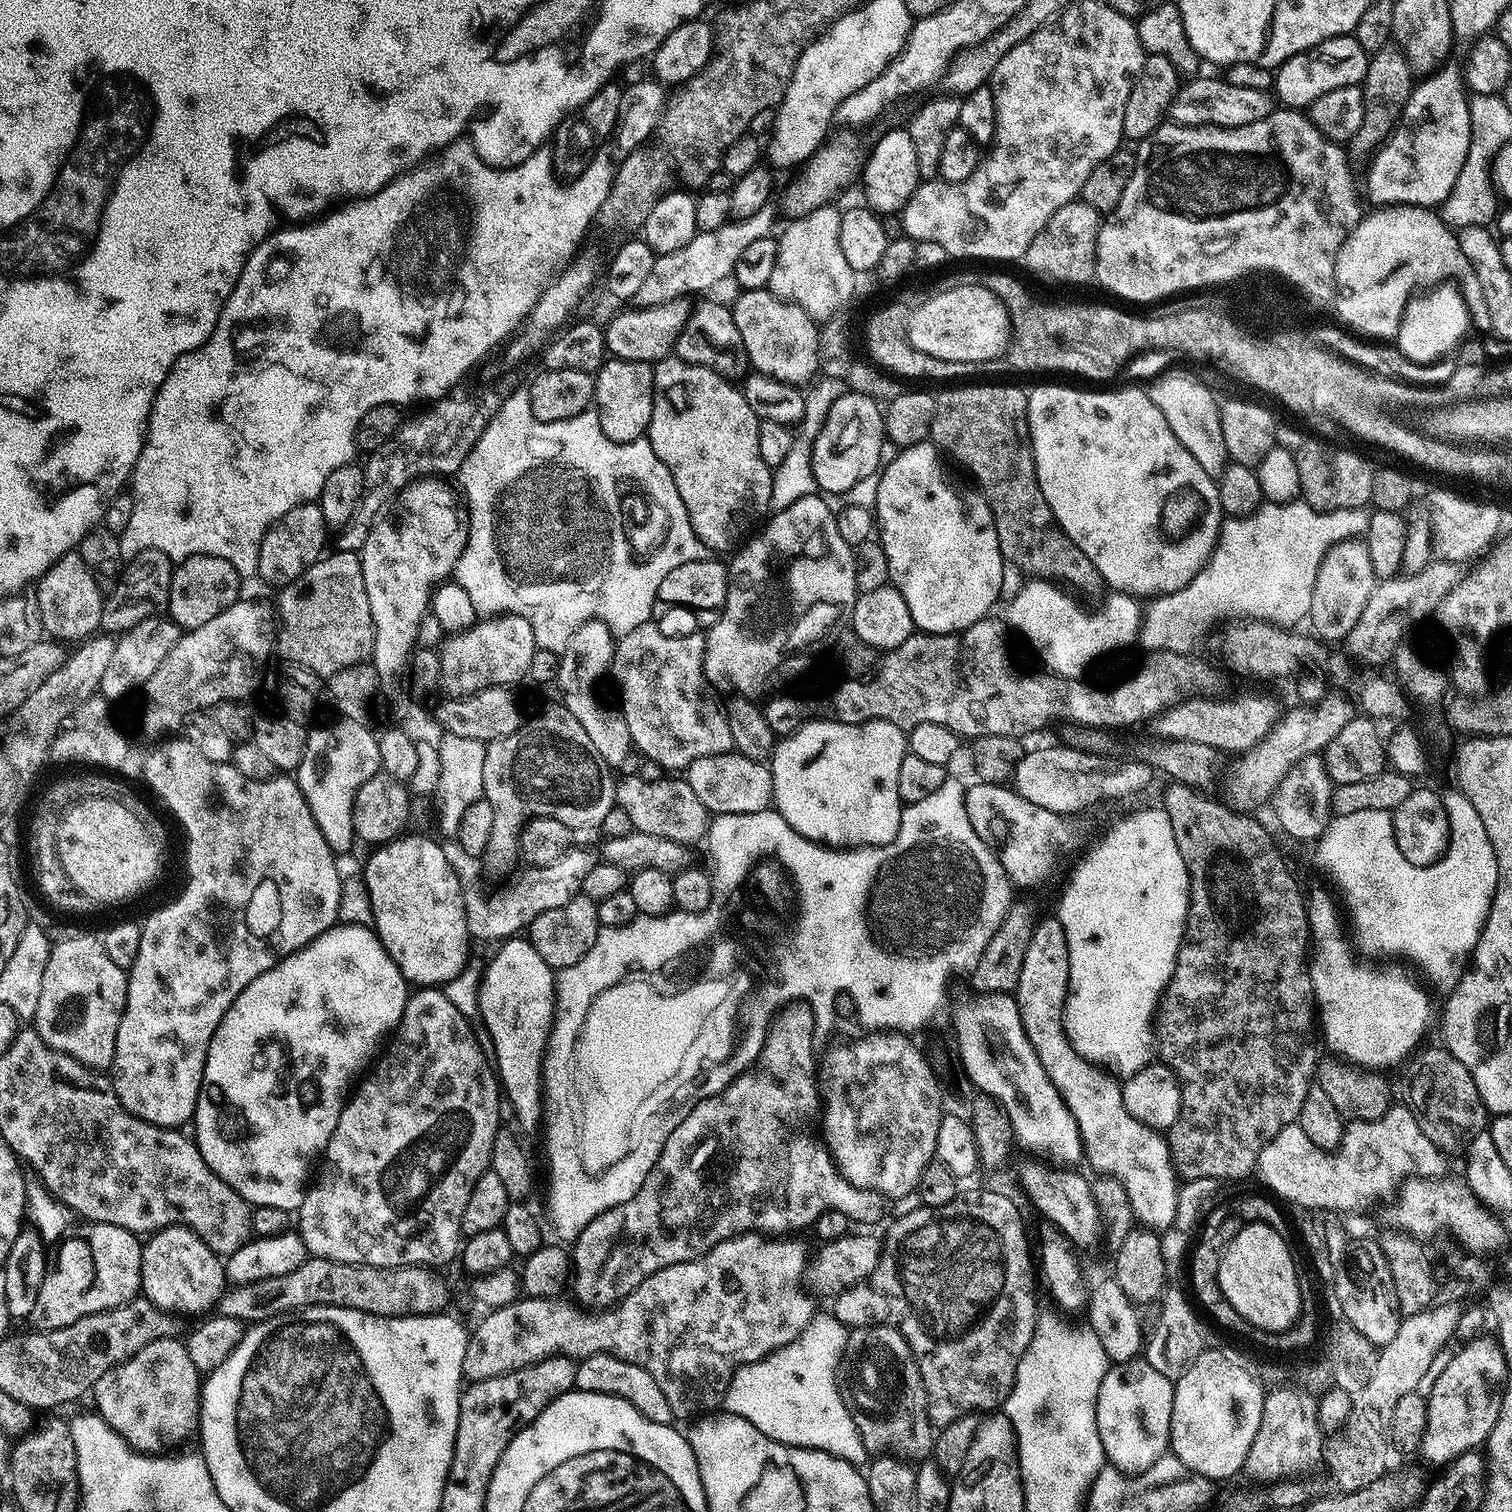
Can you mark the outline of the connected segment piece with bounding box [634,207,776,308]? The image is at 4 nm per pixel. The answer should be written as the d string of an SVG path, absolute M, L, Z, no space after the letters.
M771 207L763 208L750 214L750 218L732 220L713 232L697 232L686 246L682 246L682 250L670 250L670 254L657 256L646 282L642 282L634 297L635 303L641 308L654 306L687 297L690 292L704 292L719 280L727 281L742 250L746 250L746 246L757 238L773 235L776 216L772 211Z

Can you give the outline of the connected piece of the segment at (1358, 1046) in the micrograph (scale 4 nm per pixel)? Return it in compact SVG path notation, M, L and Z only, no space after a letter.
M1332 924L1317 932L1315 929L1314 936L1314 955L1310 960L1312 989L1318 1005L1318 1024L1324 1027L1324 1040L1332 1051L1329 1053L1357 1068L1369 1070L1388 1070L1384 1068L1392 1068L1408 1055L1411 1057L1421 1047L1420 1039L1432 1024L1432 1000L1416 985L1415 978L1408 976L1407 970L1399 968L1396 962L1391 963L1394 965L1390 968L1367 968L1359 964L1343 934Z

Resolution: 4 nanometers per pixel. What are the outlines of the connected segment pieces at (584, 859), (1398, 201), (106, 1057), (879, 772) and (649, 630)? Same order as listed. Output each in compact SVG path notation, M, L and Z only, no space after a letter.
M573 846L558 858L558 862L550 862L548 866L525 867L524 873L513 882L512 888L494 896L484 897L480 888L468 888L464 893L464 909L466 910L466 926L468 935L473 941L496 940L503 942L517 934L523 933L529 924L542 914L542 910L555 910L557 906L566 906L570 898L581 891L586 874L594 870L598 856L587 852L584 848Z
M1445 63L1435 72L1425 75L1424 80L1413 87L1400 120L1391 136L1376 149L1368 168L1368 196L1376 206L1412 204L1415 208L1435 209L1440 206L1454 188L1458 174L1466 162L1471 144L1471 120L1468 109L1470 92L1466 87L1461 65Z
M99 935L68 936L60 941L57 939L46 962L46 972L42 974L42 994L38 998L38 1010L34 1017L36 1033L44 1039L45 1046L82 1062L87 1068L111 1069L118 1038L118 1022L122 1022L127 989L127 971L114 966Z
M825 718L825 720L809 719L798 731L783 737L772 750L770 767L775 811L780 812L782 818L786 818L789 826L798 830L798 834L802 834L806 839L812 840L816 844L822 844L829 848L843 848L845 850L849 848L878 848L882 844L889 844L894 838L894 834L898 832L900 825L902 801L898 794L898 766L902 766L902 758L907 752L908 738L905 729L885 720L871 720L865 724L843 724L831 718Z
M649 622L638 626L636 630L621 635L616 648L615 662L613 664L614 680L616 676L616 684L620 687L620 700L618 699L618 707L620 712L626 718L626 726L630 726L630 738L632 739L635 751L639 752L645 760L653 760L658 762L665 770L672 768L680 768L687 770L698 758L706 758L714 754L722 754L723 752L733 751L732 739L730 738L730 722L728 721L728 713L723 707L720 708L714 701L708 697L708 680L704 677L704 660L706 661L706 640L701 636L671 636L668 632L663 632L656 625L656 622Z

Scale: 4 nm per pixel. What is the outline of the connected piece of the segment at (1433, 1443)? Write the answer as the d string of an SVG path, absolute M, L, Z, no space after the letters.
M1477 1338L1467 1341L1461 1347L1464 1349L1456 1357L1448 1360L1446 1370L1442 1370L1438 1382L1434 1382L1434 1390L1430 1390L1430 1394L1426 1398L1428 1402L1426 1432L1422 1434L1418 1452L1419 1455L1424 1455L1424 1460L1428 1464L1447 1466L1464 1452L1479 1449L1487 1441L1490 1430L1494 1430L1494 1422L1498 1422L1498 1410L1506 1387L1504 1379L1510 1372L1510 1365L1504 1361L1499 1343L1495 1339L1488 1339Z

